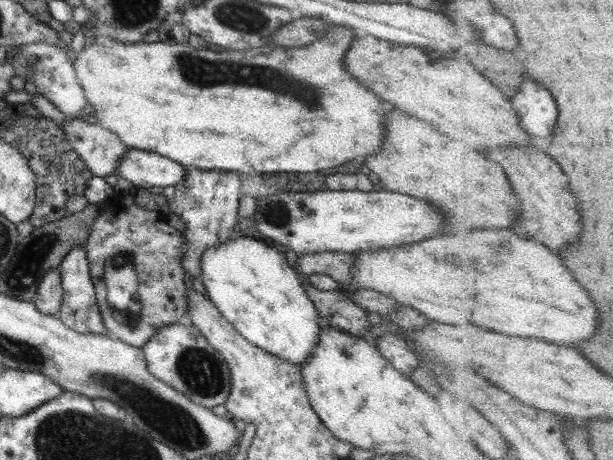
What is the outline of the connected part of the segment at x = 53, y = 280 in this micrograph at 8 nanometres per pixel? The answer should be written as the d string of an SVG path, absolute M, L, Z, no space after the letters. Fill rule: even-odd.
M58 267L50 268L38 284L32 303L37 312L54 316L60 309L62 293Z

